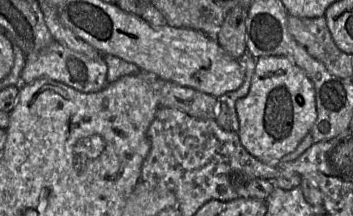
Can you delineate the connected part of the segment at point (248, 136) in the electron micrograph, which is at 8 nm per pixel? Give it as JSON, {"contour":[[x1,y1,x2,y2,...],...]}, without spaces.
{"contour":[[284,56,256,58,256,67,248,94,236,101,239,120,238,136,246,151,260,162,277,165,287,154,293,152,301,140,310,133,317,119,315,88,305,72]]}

